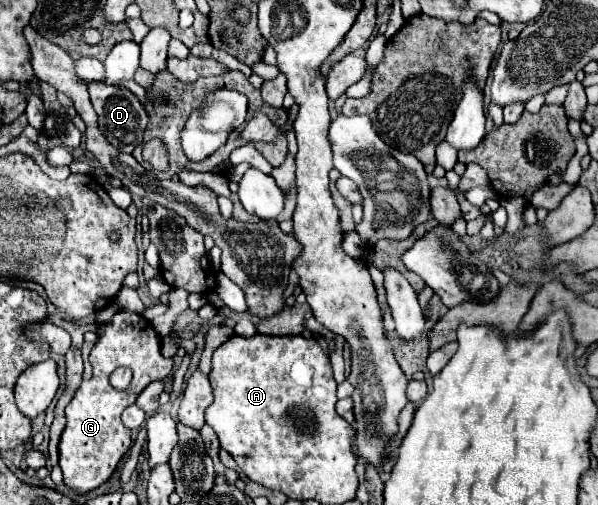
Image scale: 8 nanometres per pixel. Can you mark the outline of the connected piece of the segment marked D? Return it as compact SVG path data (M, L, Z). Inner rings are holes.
M87 83L89 87L89 95L91 95L91 103L99 115L99 129L103 131L105 139L121 149L123 153L133 153L133 149L143 141L143 133L147 127L147 113L143 111L143 107L139 105L137 97L125 89L125 87L113 87L113 85L105 85L105 83Z

